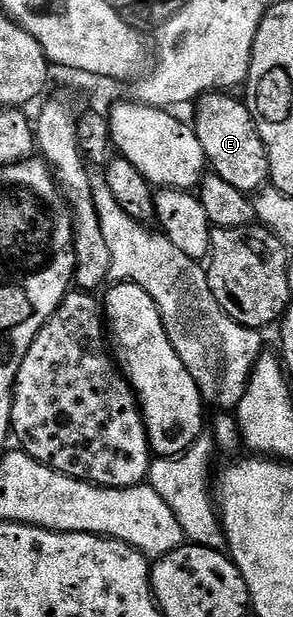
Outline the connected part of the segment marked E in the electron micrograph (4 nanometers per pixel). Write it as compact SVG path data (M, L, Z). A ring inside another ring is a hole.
M208 93L199 96L194 107L197 141L201 141L201 149L205 149L207 165L213 174L248 193L268 186L271 178L269 157L246 102L242 98L234 99L231 93Z

